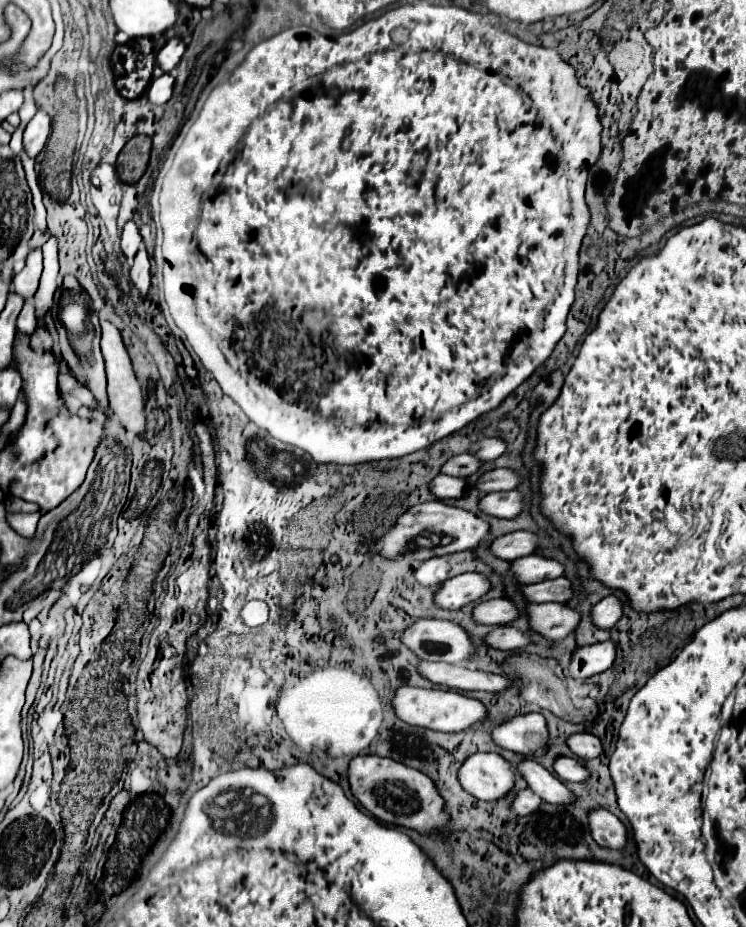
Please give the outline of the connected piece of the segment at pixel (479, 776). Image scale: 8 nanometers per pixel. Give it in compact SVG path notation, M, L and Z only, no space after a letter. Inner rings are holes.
M474 753L458 769L458 779L476 799L498 801L514 789L516 771L498 753Z

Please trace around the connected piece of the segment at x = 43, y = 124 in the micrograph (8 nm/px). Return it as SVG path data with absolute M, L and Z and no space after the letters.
M40 109L24 129L24 147L30 157L36 157L44 149L48 135L50 135L50 117L46 111Z

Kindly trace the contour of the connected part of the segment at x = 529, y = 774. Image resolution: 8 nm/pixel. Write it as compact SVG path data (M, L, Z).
M526 759L520 765L520 771L522 771L524 779L528 781L528 787L534 793L538 793L540 797L544 797L546 803L574 805L578 801L578 797L568 789L568 785L564 781L560 781L554 773L550 773L548 769L544 769L534 759Z

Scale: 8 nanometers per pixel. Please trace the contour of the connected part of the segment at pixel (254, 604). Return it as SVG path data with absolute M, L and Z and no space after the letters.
M250 601L242 609L242 619L248 627L260 627L268 621L268 605L264 601Z

